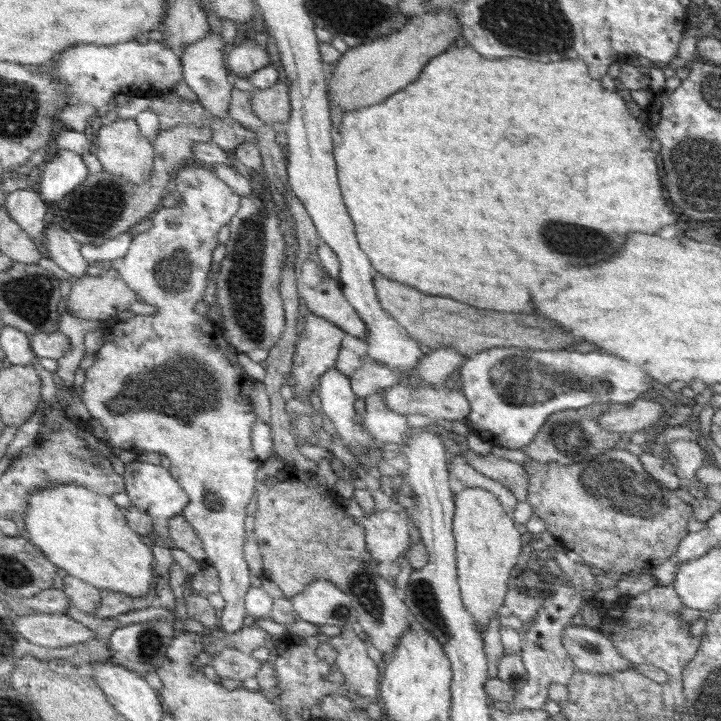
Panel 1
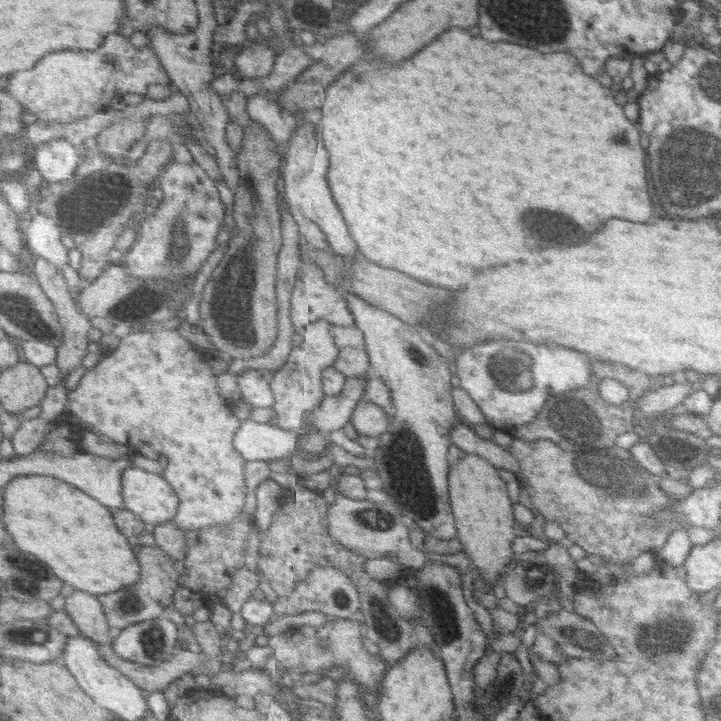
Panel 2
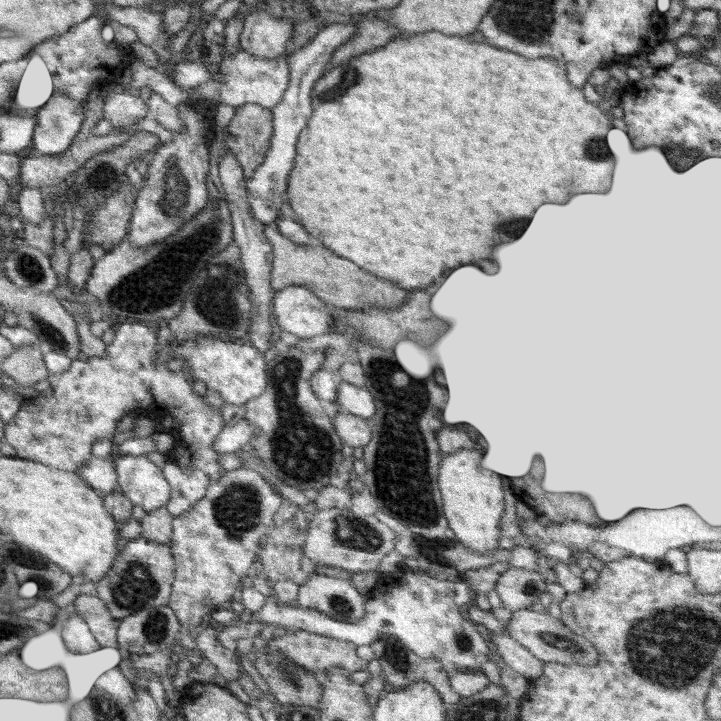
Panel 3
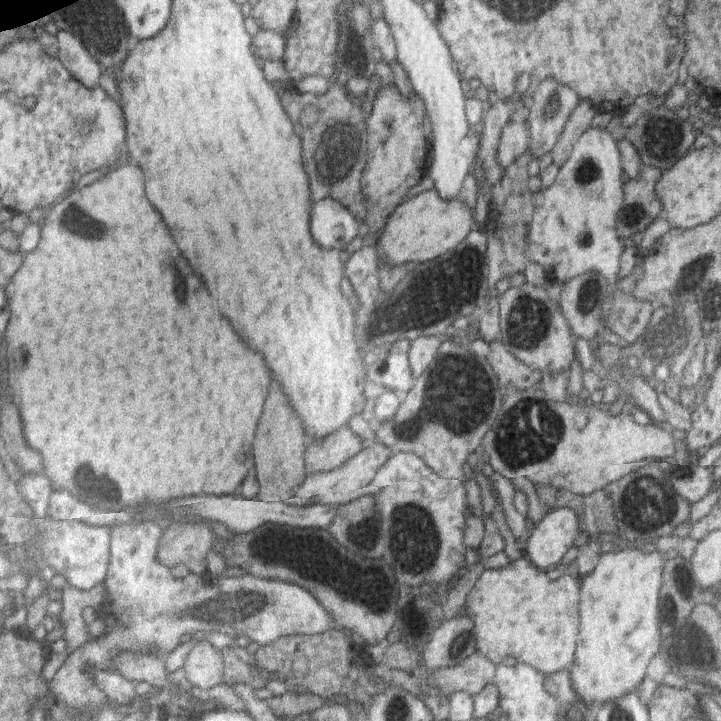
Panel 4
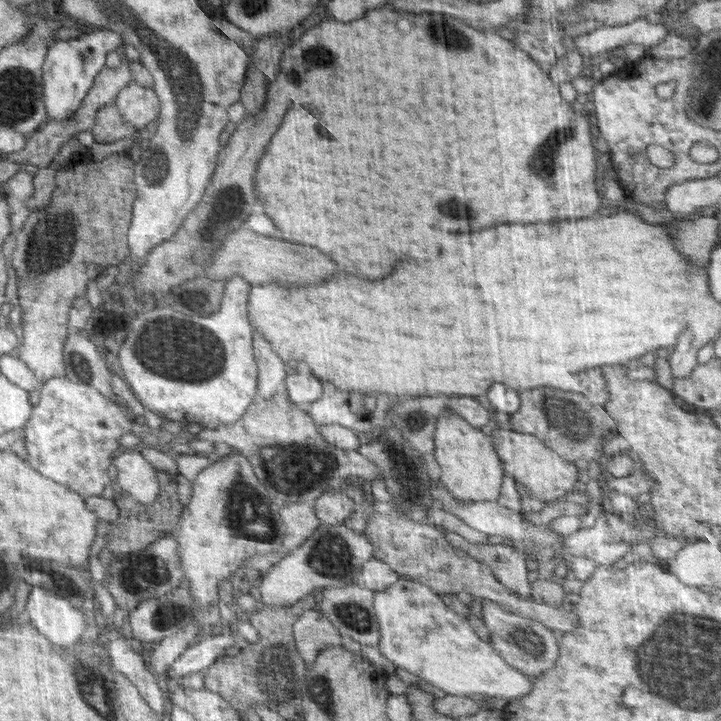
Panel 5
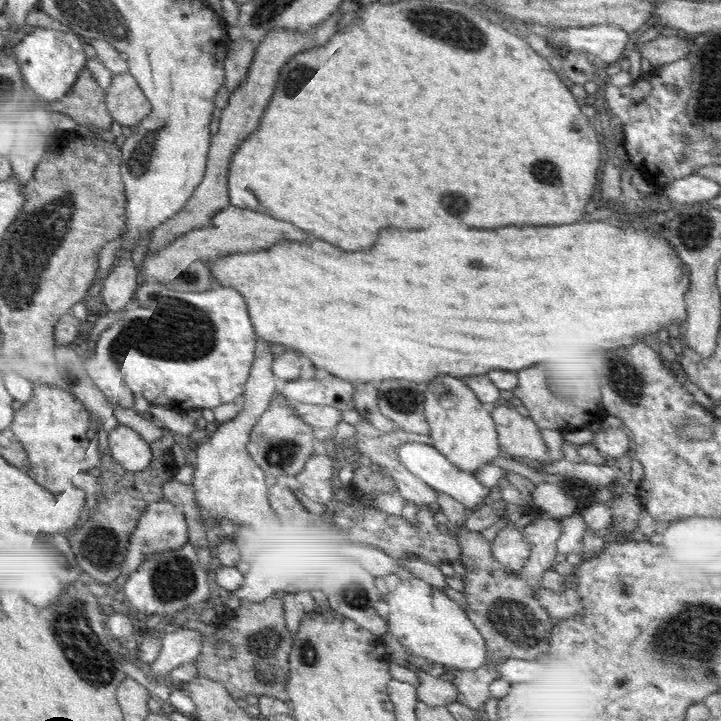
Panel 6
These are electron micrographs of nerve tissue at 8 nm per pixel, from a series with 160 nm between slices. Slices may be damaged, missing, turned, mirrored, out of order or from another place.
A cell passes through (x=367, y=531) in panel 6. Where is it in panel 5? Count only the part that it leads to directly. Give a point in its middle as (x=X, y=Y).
(x=418, y=551)

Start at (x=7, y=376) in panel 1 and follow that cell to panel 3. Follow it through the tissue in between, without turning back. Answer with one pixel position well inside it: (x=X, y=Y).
(x=26, y=366)

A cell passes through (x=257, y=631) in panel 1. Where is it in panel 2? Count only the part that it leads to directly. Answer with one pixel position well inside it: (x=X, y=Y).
(x=158, y=678)

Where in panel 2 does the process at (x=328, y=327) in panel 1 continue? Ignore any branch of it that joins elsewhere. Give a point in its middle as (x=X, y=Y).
(x=298, y=384)

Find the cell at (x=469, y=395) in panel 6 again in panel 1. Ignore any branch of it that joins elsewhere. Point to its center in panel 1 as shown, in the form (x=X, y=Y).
(x=489, y=545)

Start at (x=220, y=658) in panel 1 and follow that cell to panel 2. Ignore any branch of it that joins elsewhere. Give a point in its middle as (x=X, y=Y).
(x=252, y=683)

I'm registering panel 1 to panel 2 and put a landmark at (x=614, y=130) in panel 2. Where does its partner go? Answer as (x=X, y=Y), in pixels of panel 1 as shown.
(x=613, y=139)

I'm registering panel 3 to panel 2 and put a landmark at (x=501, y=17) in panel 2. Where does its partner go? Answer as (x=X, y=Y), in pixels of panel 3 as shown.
(x=500, y=26)

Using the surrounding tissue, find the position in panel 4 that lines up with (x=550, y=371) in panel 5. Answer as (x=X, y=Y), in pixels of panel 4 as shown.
(x=292, y=190)

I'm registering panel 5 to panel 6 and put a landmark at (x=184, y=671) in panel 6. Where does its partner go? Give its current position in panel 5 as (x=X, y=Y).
(x=187, y=691)

